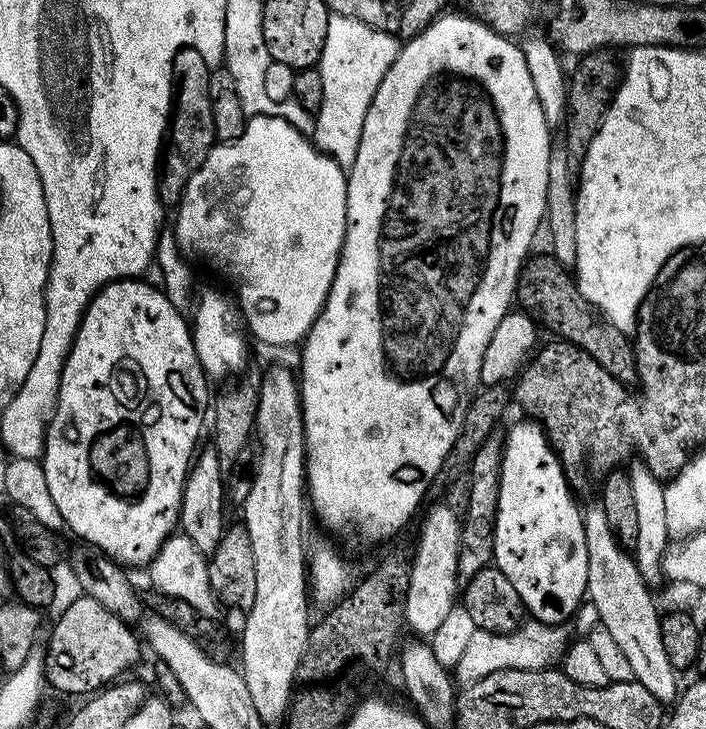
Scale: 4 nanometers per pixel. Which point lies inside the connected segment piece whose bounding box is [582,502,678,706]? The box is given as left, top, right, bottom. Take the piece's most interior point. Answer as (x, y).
(616, 589)

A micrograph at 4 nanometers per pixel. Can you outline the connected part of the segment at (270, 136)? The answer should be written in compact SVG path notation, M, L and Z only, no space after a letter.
M254 116L245 123L242 134L236 140L217 142L212 145L210 154L206 154L206 162L198 166L190 182L184 187L184 197L180 199L176 212L174 231L180 250L185 257L197 256L205 260L216 272L221 272L236 287L235 299L239 311L246 321L247 331L257 336L264 344L273 344L280 348L283 344L299 345L308 331L314 326L318 314L324 309L326 298L330 294L330 286L334 282L334 274L338 270L340 251L344 245L346 234L346 198L348 197L348 178L345 169L337 164L331 156L319 151L311 139L298 131L290 122L280 117Z

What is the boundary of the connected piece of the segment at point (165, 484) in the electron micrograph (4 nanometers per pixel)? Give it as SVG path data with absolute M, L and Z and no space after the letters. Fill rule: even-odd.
M129 278L126 280L113 280L112 283L101 288L100 291L92 297L92 301L88 304L88 309L84 312L84 317L80 319L80 325L76 331L76 337L72 343L72 348L68 352L68 357L64 360L60 389L58 390L58 398L56 399L56 410L52 413L52 419L48 421L48 432L44 436L44 454L42 457L44 473L46 474L46 486L50 486L50 494L54 498L54 502L58 505L58 511L62 514L64 528L67 529L67 531L72 531L73 534L77 536L75 538L77 541L102 549L105 555L111 557L121 566L129 566L128 564L151 565L152 559L158 554L158 550L167 542L168 537L177 531L180 522L180 507L182 506L182 494L184 493L184 480L188 476L188 469L194 459L194 453L197 451L196 439L199 438L200 427L204 424L204 411L207 413L210 408L210 400L208 404L208 384L210 385L210 380L209 377L205 376L204 370L200 366L200 359L198 358L196 347L192 341L192 329L189 321L186 319L183 311L176 309L170 304L161 289L152 288L151 285L145 283L143 279Z

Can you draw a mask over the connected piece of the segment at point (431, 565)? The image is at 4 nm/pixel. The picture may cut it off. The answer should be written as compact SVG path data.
M440 502L429 507L429 512L425 514L424 521L420 524L420 541L417 542L416 548L414 547L412 558L412 580L406 584L406 595L403 597L403 623L409 624L420 638L431 638L434 630L442 626L446 614L450 614L452 606L458 600L456 567L462 520L457 509L455 512L445 504Z

